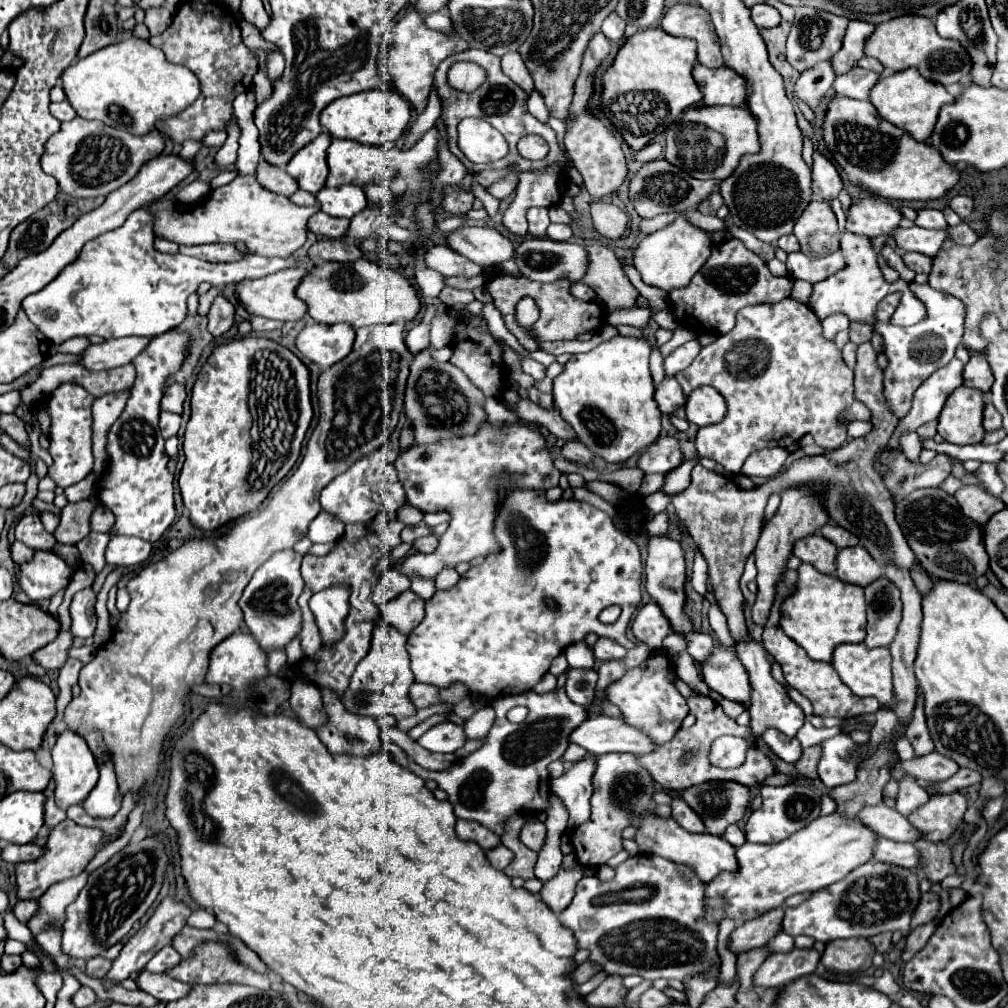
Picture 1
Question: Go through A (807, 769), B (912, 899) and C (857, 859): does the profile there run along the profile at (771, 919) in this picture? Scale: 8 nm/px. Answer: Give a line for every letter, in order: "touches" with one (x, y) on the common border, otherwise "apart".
A: apart
B: touches (783, 918)
C: touches (762, 914)

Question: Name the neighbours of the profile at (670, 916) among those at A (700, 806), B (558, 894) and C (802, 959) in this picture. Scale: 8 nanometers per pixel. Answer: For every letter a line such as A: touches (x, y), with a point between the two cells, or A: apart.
A: apart
B: touches (574, 893)
C: apart

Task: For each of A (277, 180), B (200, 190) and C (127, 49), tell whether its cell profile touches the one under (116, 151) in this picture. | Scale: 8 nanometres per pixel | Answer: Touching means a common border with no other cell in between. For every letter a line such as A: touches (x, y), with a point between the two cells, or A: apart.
A: apart
B: apart
C: touches (114, 126)

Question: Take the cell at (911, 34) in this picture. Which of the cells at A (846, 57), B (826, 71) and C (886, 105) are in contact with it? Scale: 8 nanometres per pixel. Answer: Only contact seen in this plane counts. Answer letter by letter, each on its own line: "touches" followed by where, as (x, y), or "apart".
A: touches (866, 39)
B: apart
C: touches (919, 74)

